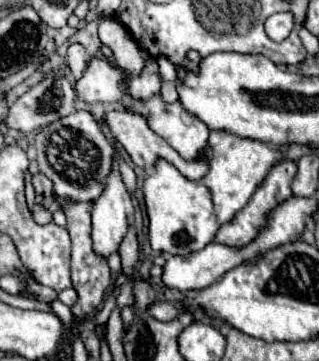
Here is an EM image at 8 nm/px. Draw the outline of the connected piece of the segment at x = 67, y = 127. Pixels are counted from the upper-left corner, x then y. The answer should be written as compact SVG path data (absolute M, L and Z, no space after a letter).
M76 111L56 123L44 127L36 135L38 149L38 171L46 175L54 187L52 193L56 199L72 201L72 203L90 203L100 197L106 187L106 177L114 167L114 149L100 125L88 111Z

